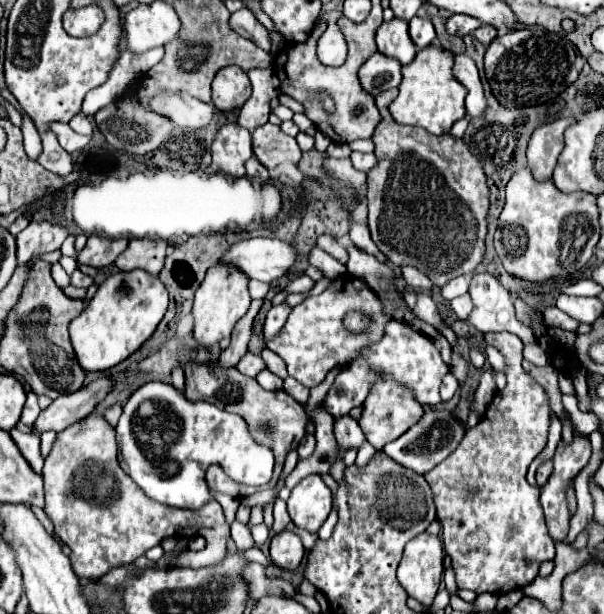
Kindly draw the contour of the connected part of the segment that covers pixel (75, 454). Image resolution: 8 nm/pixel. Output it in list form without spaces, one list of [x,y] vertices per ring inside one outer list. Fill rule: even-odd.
[[[91,413],[85,419],[69,425],[65,431],[57,433],[57,439],[51,447],[51,453],[45,457],[43,467],[43,481],[45,481],[45,513],[55,525],[55,537],[71,547],[71,565],[79,577],[87,579],[101,579],[109,569],[127,565],[141,557],[147,549],[159,545],[165,537],[181,537],[189,531],[189,535],[213,535],[213,559],[207,565],[221,561],[227,553],[227,537],[229,537],[229,523],[225,513],[217,501],[209,501],[197,511],[191,509],[177,509],[163,505],[155,499],[149,499],[129,475],[123,473],[117,461],[117,443],[115,443],[115,429],[107,423],[103,415]]]

